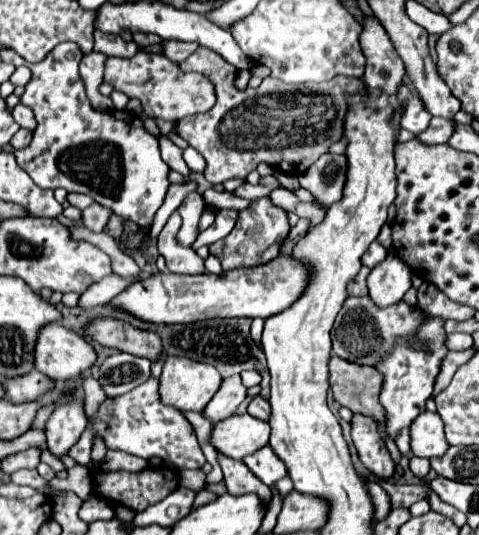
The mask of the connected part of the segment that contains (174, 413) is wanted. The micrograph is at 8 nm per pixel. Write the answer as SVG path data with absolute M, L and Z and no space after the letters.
M150 378L144 384L136 386L134 390L116 396L116 398L106 398L96 416L88 420L88 428L82 432L80 440L68 456L72 456L78 464L88 464L92 460L92 446L94 440L100 438L104 440L108 450L120 450L138 458L144 458L150 462L150 458L160 458L164 462L176 464L180 470L184 468L202 468L206 458L202 454L202 448L196 440L196 434L190 426L190 422L184 418L184 414L172 406L164 406L158 398L158 380Z

